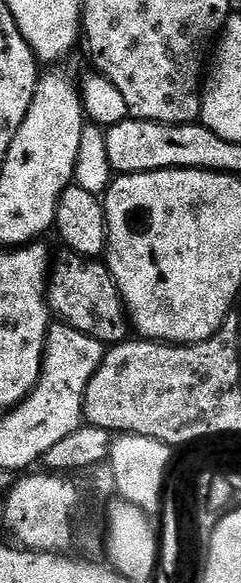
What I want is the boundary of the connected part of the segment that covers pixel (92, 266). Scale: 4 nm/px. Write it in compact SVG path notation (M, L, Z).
M61 251L58 257L56 254L52 258L49 270L47 296L49 312L60 324L75 327L75 331L91 335L91 339L101 342L106 347L130 340L129 314L125 311L119 287L115 287L115 279L104 260L81 257L78 253L70 251Z

